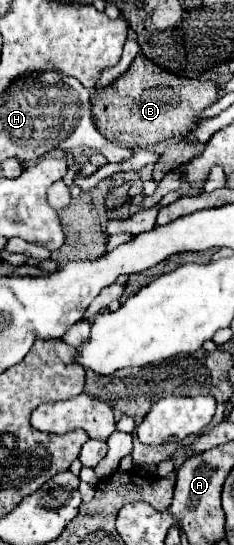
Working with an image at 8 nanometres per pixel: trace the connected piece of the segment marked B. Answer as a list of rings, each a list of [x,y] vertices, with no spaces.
[[[143,54],[131,62],[131,68],[111,82],[103,92],[95,90],[91,96],[91,114],[97,130],[113,144],[123,148],[143,148],[149,144],[159,144],[175,136],[187,136],[197,126],[197,116],[215,104],[217,84],[201,82],[193,78],[179,78],[157,64],[153,64]]]

